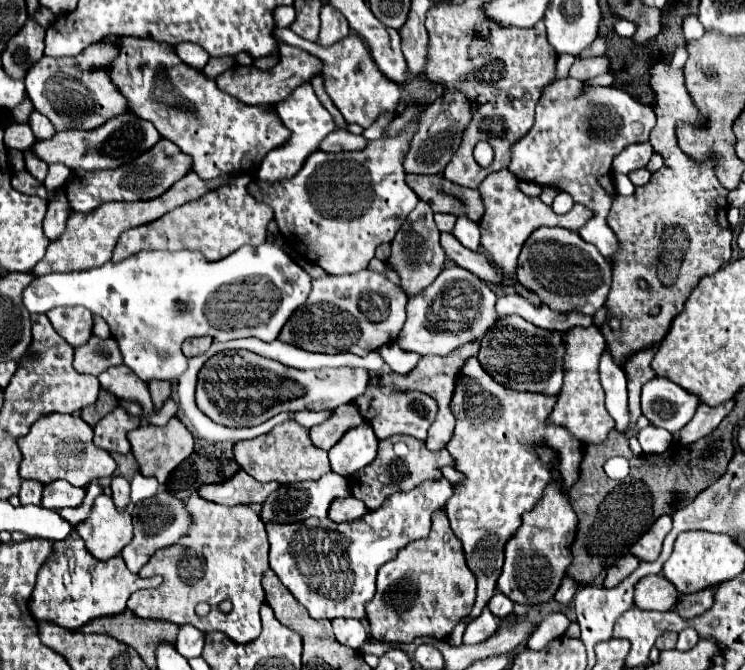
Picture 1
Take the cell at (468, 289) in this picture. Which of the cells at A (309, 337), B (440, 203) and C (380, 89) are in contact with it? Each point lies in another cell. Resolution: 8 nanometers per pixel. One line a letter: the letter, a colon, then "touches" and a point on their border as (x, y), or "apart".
A: touches (405, 320)
B: apart
C: apart

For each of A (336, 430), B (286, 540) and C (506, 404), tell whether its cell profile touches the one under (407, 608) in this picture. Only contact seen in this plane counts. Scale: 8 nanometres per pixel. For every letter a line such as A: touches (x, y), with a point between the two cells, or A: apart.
A: apart
B: touches (396, 556)
C: touches (465, 562)

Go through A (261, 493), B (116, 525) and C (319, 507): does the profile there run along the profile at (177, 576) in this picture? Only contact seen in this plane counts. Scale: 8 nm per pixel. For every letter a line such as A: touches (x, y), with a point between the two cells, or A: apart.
A: touches (224, 504)
B: apart
C: touches (260, 516)

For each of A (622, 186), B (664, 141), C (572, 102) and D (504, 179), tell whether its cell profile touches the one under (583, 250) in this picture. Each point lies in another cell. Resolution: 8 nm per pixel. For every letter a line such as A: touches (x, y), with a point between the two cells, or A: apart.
A: apart
B: touches (611, 281)
C: touches (594, 245)
D: touches (536, 229)

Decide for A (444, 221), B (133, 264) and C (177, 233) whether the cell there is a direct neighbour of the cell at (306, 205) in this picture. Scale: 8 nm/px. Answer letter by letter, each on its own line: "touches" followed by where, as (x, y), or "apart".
A: touches (404, 221)
B: touches (283, 238)
C: touches (260, 201)

